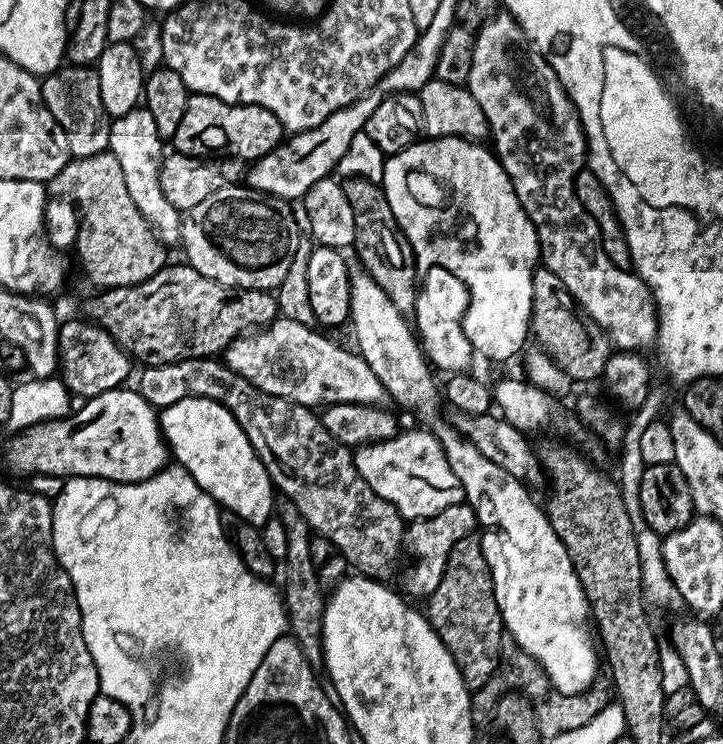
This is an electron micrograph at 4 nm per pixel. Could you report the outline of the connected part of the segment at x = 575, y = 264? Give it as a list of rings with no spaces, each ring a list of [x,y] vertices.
[[[508,11],[497,12],[476,32],[474,63],[470,65],[470,78],[466,87],[470,94],[474,94],[478,106],[482,106],[491,147],[499,158],[500,165],[512,179],[518,202],[522,202],[530,222],[534,222],[534,230],[540,239],[543,267],[562,278],[566,290],[575,298],[580,311],[608,335],[617,349],[635,353],[645,350],[644,348],[651,349],[658,334],[656,303],[652,291],[641,282],[635,271],[614,266],[614,262],[606,258],[598,226],[594,218],[586,214],[582,202],[578,202],[576,192],[572,189],[577,174],[585,167],[588,154],[588,140],[584,137],[578,110],[566,94],[562,82],[558,82],[558,74],[554,74],[546,58],[542,58],[542,54],[538,54],[532,47]]]

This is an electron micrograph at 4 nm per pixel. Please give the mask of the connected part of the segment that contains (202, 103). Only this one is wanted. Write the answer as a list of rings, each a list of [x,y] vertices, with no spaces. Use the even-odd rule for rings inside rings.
[[[189,95],[182,122],[172,136],[175,151],[187,156],[234,156],[237,160],[255,162],[285,139],[282,122],[262,106],[227,104],[213,96]]]

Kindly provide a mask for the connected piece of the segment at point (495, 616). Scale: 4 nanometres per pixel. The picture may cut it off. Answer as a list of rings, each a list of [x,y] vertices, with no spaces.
[[[471,534],[454,543],[438,588],[427,597],[426,615],[442,638],[470,690],[488,688],[500,664],[500,647],[506,644],[504,619],[494,598],[492,575],[482,554],[479,535]]]

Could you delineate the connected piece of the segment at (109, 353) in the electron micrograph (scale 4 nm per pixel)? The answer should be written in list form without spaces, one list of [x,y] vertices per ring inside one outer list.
[[[83,318],[68,321],[65,319],[61,323],[60,333],[58,334],[58,354],[60,355],[60,363],[58,365],[59,379],[63,380],[69,393],[76,398],[106,394],[106,390],[114,390],[121,387],[127,381],[124,379],[131,374],[132,367],[134,367],[128,353],[121,350],[118,342],[114,342],[114,338],[106,330],[102,330],[97,324],[91,324],[89,320]]]

